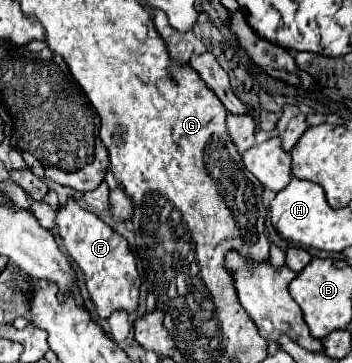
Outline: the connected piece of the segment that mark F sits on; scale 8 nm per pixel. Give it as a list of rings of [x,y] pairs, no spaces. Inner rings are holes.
[[[68,196],[66,203],[56,212],[55,223],[60,238],[70,254],[70,258],[82,268],[84,280],[90,292],[92,302],[96,304],[96,312],[100,318],[108,318],[114,310],[132,312],[138,306],[138,272],[134,256],[128,248],[128,242],[116,234],[109,225],[78,202]],[[74,201],[74,204],[72,203]]]

